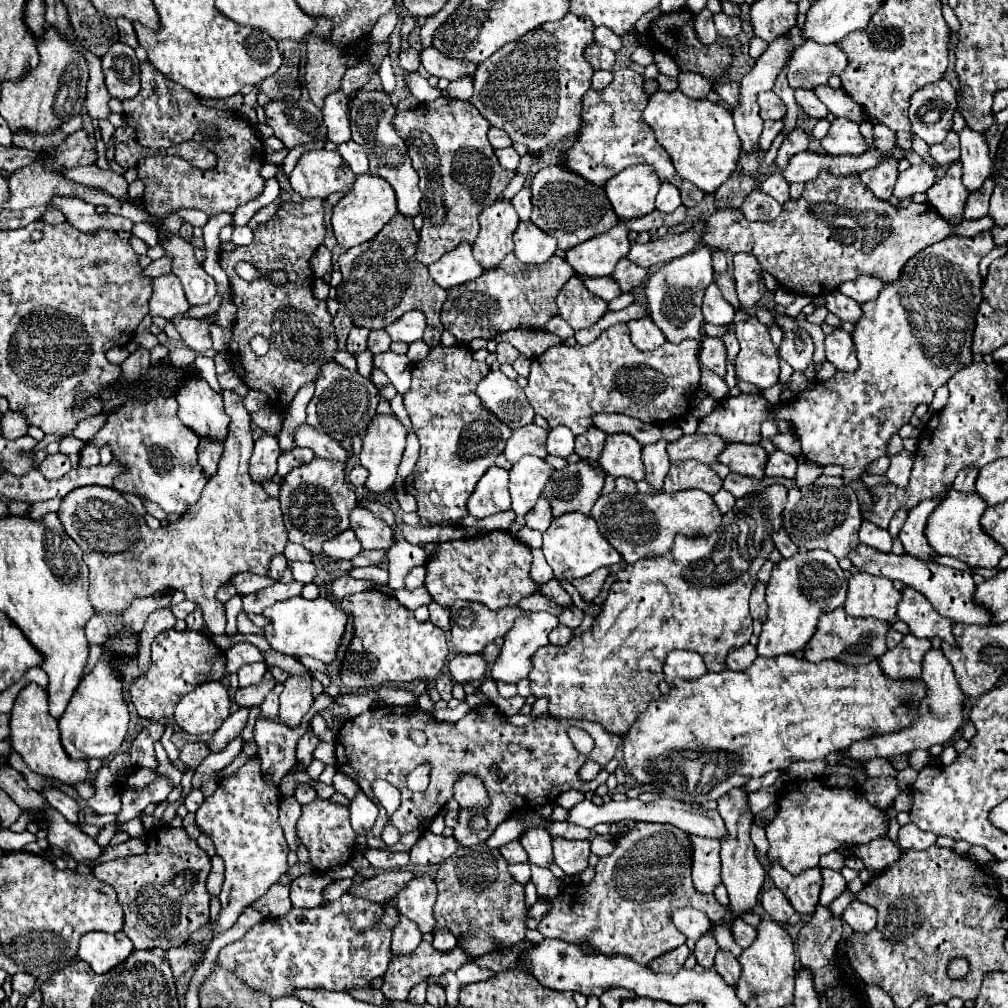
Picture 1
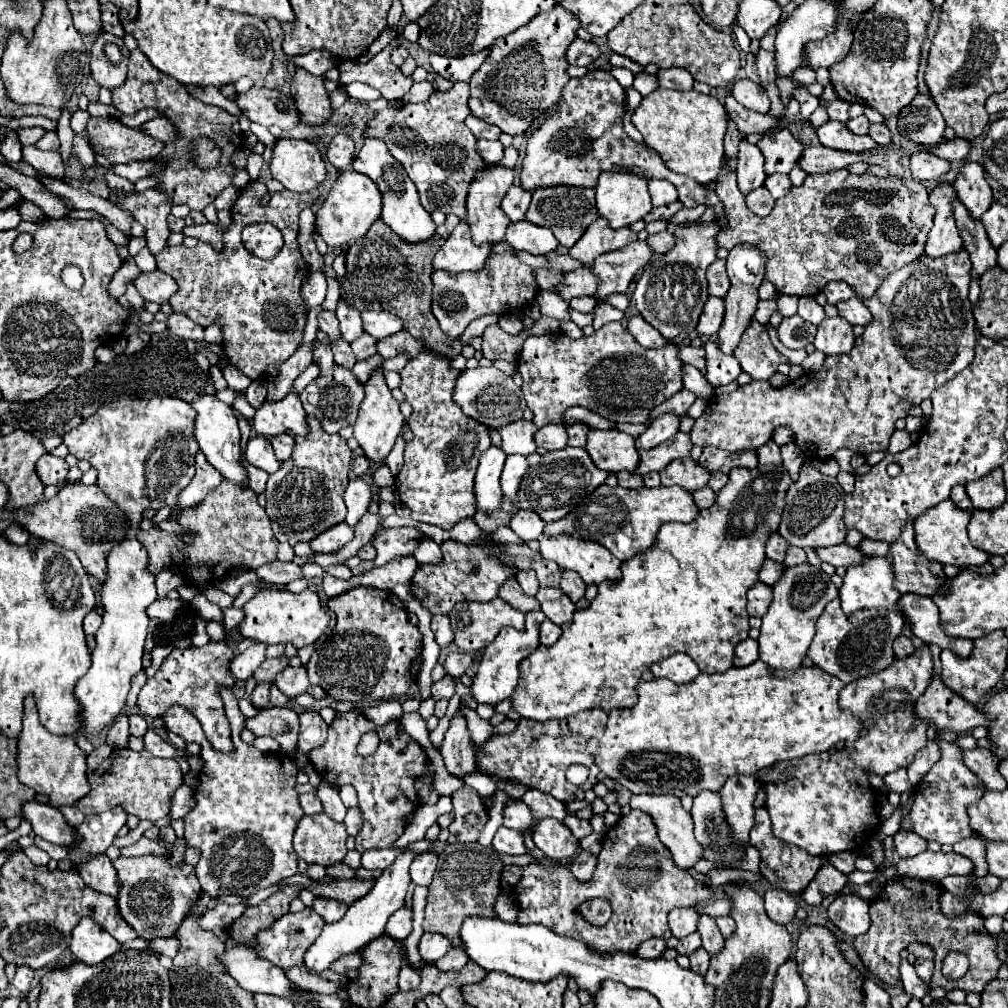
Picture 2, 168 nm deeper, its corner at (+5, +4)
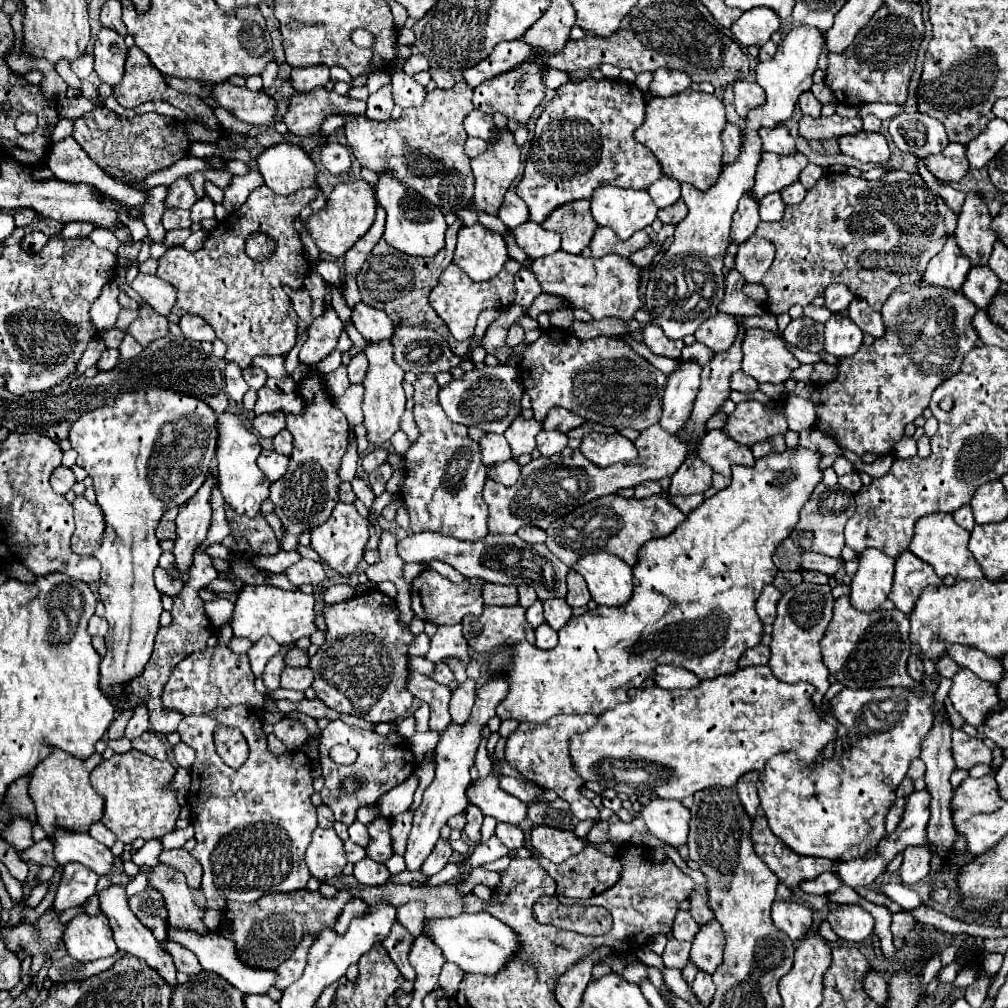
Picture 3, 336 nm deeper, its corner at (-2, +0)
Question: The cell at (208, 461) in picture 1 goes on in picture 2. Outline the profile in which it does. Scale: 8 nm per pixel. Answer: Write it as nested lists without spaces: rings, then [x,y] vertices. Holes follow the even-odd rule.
[[[202,452],[196,454],[196,462],[194,462],[196,474],[190,480],[190,484],[182,490],[182,494],[178,496],[178,508],[190,508],[196,506],[200,500],[204,500],[204,496],[222,482],[222,474],[218,474],[218,470],[214,470],[214,466],[210,466],[210,462],[206,462],[206,456]]]

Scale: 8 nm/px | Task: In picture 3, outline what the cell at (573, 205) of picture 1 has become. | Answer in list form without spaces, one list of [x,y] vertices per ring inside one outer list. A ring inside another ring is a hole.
[[[577,200],[559,206],[541,226],[545,230],[557,232],[563,240],[561,248],[569,254],[581,254],[589,246],[597,230],[597,222],[591,216],[589,200]]]

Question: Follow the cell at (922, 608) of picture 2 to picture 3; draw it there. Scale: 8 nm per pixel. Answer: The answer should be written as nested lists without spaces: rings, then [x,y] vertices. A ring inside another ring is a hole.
[[[955,644],[955,646],[949,648],[949,656],[951,656],[961,668],[967,668],[967,670],[971,670],[973,674],[977,674],[979,678],[983,678],[983,680],[987,680],[987,682],[993,682],[993,684],[997,684],[997,682],[1001,680],[1001,674],[1005,672],[999,660],[989,658],[985,652],[975,650],[975,648],[969,648],[969,646]]]

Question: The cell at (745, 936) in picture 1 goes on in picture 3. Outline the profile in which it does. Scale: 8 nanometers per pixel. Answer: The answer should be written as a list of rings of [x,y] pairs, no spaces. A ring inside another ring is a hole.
[[[717,920],[707,922],[705,926],[699,928],[699,932],[693,940],[689,960],[699,970],[713,974],[717,970],[717,966],[721,964],[723,946],[725,946],[725,938],[723,938],[723,932],[721,932],[721,924]]]

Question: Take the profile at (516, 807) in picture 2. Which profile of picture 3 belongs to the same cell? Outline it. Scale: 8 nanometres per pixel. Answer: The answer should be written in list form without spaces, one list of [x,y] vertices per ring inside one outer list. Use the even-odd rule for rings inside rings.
[[[499,738],[497,746],[495,746],[493,768],[491,768],[489,776],[479,778],[477,782],[471,782],[469,788],[467,788],[467,798],[485,816],[493,816],[499,822],[513,822],[513,824],[519,826],[527,816],[527,806],[521,800],[513,798],[511,794],[505,794],[505,790],[501,790],[499,775],[517,779],[523,779],[523,777],[516,769],[511,768],[505,762],[503,750],[505,750],[505,738]]]

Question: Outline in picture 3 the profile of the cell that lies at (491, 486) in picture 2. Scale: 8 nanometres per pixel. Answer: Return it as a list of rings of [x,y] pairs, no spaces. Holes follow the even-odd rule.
[[[487,432],[487,434],[479,440],[479,446],[481,446],[481,460],[483,460],[487,466],[493,466],[493,464],[497,464],[497,462],[505,462],[505,460],[511,458],[511,448],[509,448],[505,436]]]

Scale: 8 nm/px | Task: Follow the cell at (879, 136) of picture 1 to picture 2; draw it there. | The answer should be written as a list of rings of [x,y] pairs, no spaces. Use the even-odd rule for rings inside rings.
[[[858,116],[858,118],[852,118],[846,122],[846,126],[850,126],[850,130],[854,134],[868,134],[868,128],[870,128],[870,122],[864,118],[864,116]]]

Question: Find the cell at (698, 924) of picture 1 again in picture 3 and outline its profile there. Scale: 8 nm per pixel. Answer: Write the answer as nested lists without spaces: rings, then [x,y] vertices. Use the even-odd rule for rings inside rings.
[[[677,912],[675,924],[673,924],[673,930],[671,930],[677,940],[687,940],[687,942],[691,942],[691,940],[695,938],[697,930],[699,930],[699,926],[697,926],[697,922],[691,918],[689,912]]]

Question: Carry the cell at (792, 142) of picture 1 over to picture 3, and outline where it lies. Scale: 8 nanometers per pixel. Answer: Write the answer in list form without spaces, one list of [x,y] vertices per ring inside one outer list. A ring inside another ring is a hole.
[[[763,152],[761,162],[757,166],[757,174],[755,174],[753,198],[759,202],[763,196],[771,192],[779,192],[785,186],[797,182],[799,172],[805,166],[807,166],[807,158],[801,152],[791,154],[791,156]]]

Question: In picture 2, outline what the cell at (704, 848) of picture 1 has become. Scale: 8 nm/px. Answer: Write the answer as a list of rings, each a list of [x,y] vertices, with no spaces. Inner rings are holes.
[[[638,794],[632,795],[630,806],[638,808],[638,810],[642,810],[642,812],[646,812],[646,814],[650,814],[654,818],[654,824],[658,828],[658,836],[668,846],[668,850],[672,852],[676,866],[680,866],[682,870],[690,870],[704,858],[704,848],[694,838],[692,816],[682,808],[680,798],[676,798],[676,796],[671,794]]]

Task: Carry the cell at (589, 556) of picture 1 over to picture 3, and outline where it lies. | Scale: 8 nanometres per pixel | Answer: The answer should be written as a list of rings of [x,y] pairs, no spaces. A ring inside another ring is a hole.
[[[595,552],[581,558],[573,570],[577,570],[597,604],[623,606],[633,594],[633,568],[607,552]]]

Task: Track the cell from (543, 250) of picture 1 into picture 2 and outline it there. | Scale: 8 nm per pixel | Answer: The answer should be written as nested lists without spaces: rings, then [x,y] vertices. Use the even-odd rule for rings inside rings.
[[[528,220],[510,222],[506,230],[506,240],[516,250],[524,250],[534,256],[546,256],[558,246],[558,240],[554,238],[552,230],[546,230],[544,226],[534,226]]]

